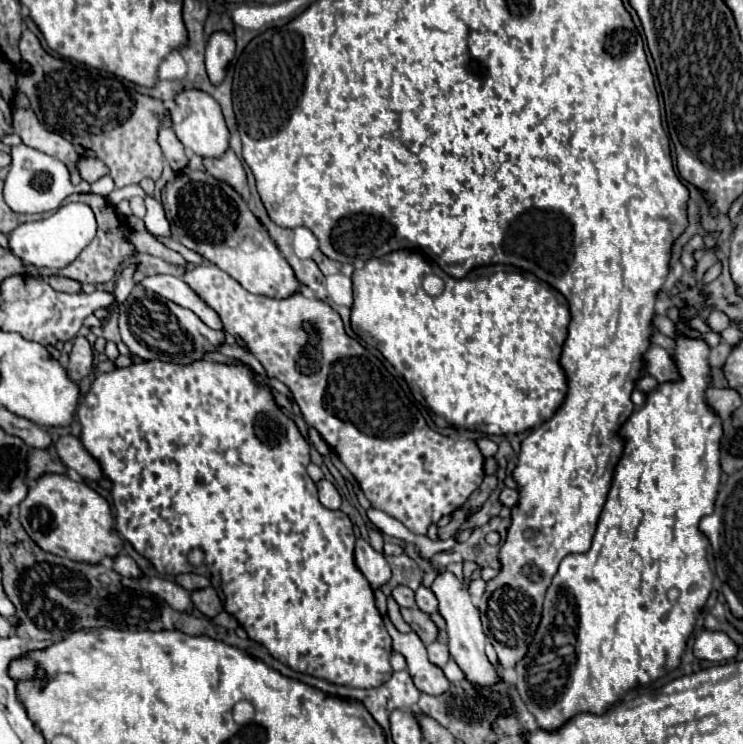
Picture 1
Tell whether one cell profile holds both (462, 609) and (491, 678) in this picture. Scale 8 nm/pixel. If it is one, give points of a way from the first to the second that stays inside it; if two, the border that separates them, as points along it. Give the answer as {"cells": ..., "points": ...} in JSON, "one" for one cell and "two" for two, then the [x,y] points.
{"cells":"one","points":[[482,673]]}

